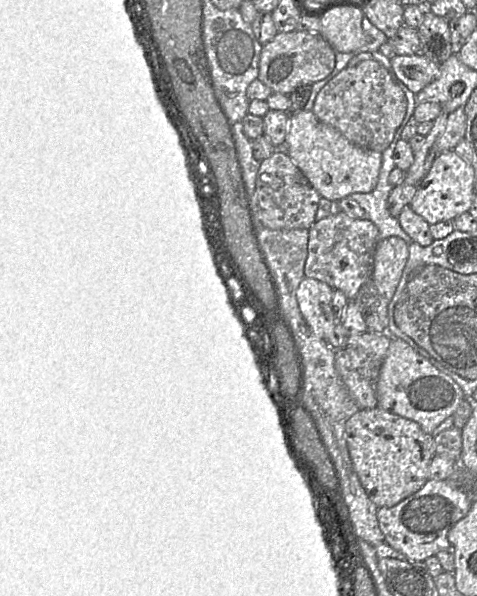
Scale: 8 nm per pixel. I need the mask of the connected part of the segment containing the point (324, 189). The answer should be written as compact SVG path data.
M312 111L289 114L286 153L321 198L338 202L354 193L370 193L378 182L382 153L350 142L335 128L321 122Z

